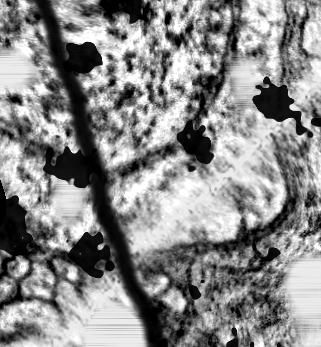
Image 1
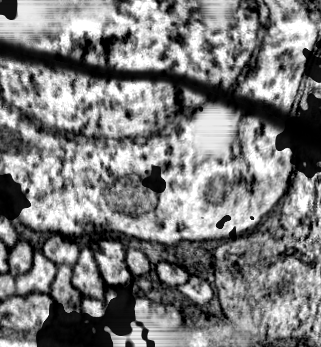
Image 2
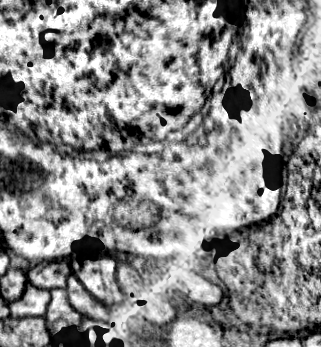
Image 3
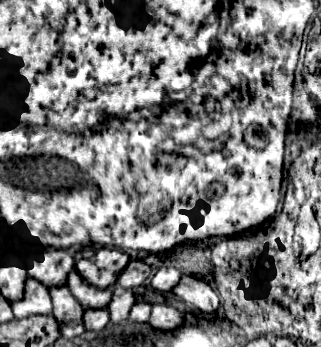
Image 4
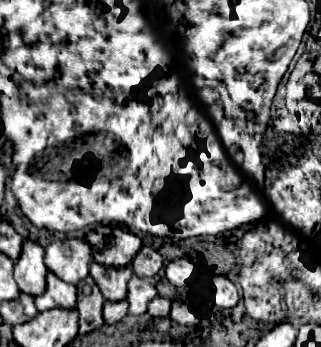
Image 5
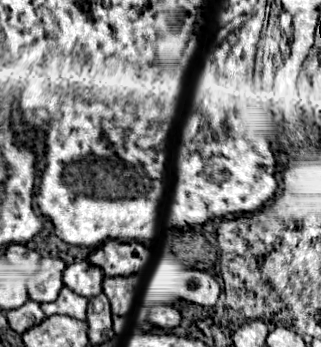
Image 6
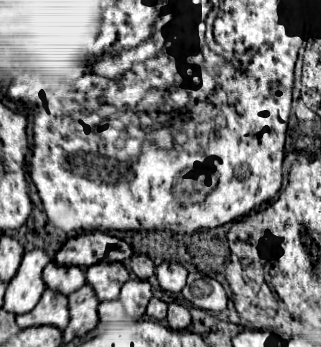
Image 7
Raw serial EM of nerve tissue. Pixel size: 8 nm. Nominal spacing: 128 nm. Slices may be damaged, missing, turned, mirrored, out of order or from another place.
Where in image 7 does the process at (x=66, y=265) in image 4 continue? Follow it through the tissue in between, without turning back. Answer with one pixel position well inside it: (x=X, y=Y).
(x=69, y=279)

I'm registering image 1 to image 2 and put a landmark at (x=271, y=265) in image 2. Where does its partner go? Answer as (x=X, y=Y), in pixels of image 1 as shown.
(x=250, y=279)

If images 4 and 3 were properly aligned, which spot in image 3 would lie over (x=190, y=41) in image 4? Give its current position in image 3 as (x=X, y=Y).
(x=193, y=52)

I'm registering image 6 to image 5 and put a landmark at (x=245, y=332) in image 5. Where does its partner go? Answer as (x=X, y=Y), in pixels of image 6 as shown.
(x=227, y=332)

